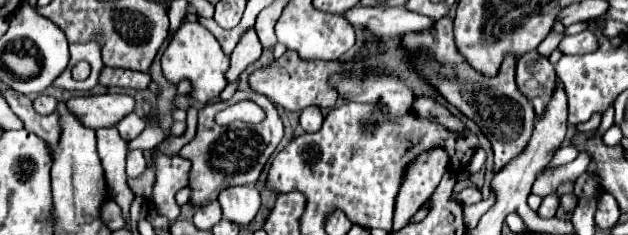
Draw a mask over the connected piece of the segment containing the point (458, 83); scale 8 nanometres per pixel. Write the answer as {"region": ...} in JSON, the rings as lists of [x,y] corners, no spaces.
{"region":[[[444,16],[436,20],[436,26],[432,26],[432,30],[404,34],[404,38],[400,40],[400,48],[408,52],[406,60],[414,64],[414,70],[420,74],[420,78],[424,78],[440,96],[444,96],[464,116],[478,124],[478,128],[492,142],[494,168],[500,170],[528,144],[536,118],[534,108],[532,102],[524,98],[524,94],[520,94],[516,86],[516,58],[508,54],[496,78],[484,78],[482,74],[476,74],[476,70],[472,70],[472,66],[468,66],[468,62],[464,62],[464,58],[460,58],[460,52],[456,50],[452,22],[454,20],[450,16]]]}

